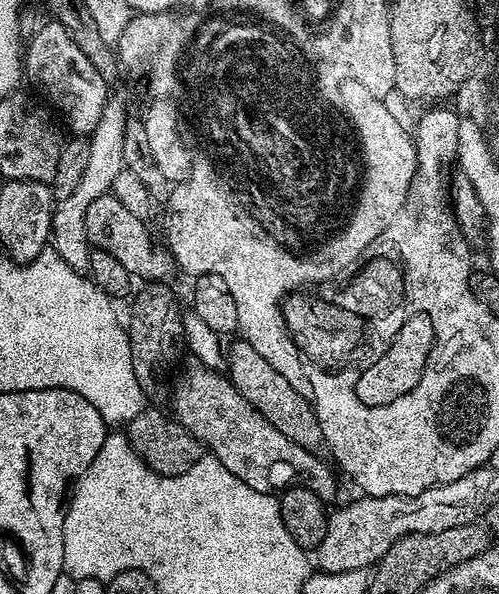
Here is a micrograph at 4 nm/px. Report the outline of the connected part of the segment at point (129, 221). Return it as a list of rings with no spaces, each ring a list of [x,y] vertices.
[[[112,192],[99,195],[99,199],[87,207],[87,239],[92,248],[107,251],[107,255],[119,259],[119,263],[123,263],[123,267],[127,267],[135,279],[141,280],[142,277],[145,283],[165,283],[175,273],[173,254],[164,244],[156,245],[153,242],[149,227],[139,219],[139,215],[127,211],[127,207],[123,207],[123,203],[119,203]]]

